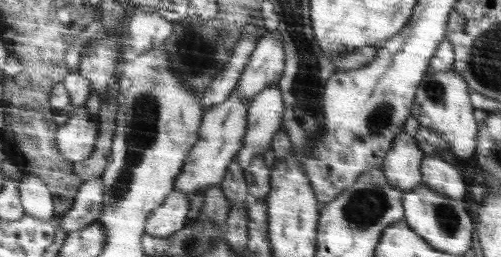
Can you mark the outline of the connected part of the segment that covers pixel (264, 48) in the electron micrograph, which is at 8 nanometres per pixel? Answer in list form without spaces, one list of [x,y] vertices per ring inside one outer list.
[[[267,30],[258,42],[247,67],[241,73],[235,88],[241,92],[243,99],[251,103],[260,91],[277,84],[281,79],[285,65],[285,50],[276,30]]]

